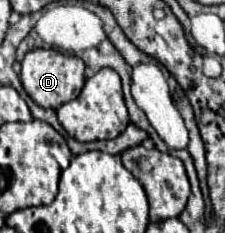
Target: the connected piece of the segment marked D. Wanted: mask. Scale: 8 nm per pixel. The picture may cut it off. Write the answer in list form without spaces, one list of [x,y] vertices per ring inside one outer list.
[[[29,50],[21,62],[21,84],[25,92],[33,98],[41,108],[57,110],[65,102],[71,102],[79,96],[85,84],[85,64],[77,56],[67,56],[57,50]]]

